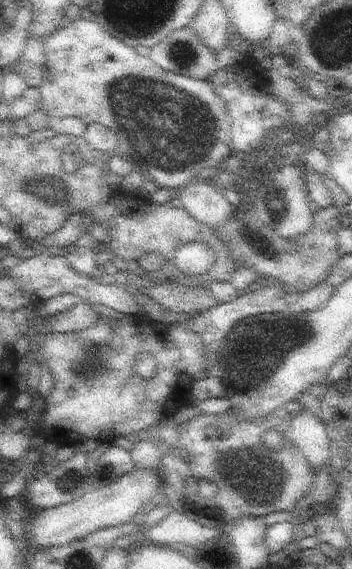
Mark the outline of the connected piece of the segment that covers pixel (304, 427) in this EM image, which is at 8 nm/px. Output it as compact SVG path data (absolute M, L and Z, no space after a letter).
M308 409L291 417L288 436L302 450L314 472L324 470L330 462L330 439L321 416Z

